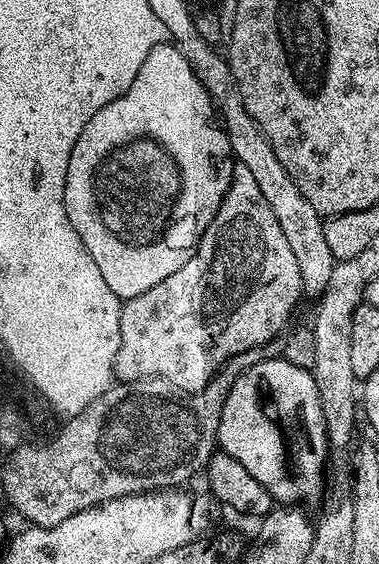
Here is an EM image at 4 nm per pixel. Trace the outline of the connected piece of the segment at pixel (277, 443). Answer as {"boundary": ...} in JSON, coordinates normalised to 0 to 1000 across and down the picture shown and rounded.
{"boundary":[[[712,633],[631,665],[620,686],[609,686],[609,700],[599,700],[573,778],[588,801],[641,821],[641,828],[718,872],[723,890],[844,885],[847,865],[858,860],[858,809],[873,801],[873,791],[868,766],[858,762],[852,722],[842,715],[842,686],[818,656],[778,651],[741,633]]]}

